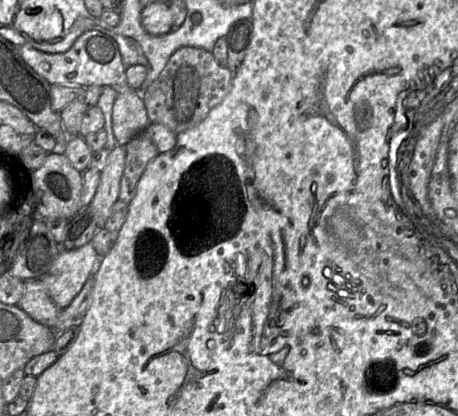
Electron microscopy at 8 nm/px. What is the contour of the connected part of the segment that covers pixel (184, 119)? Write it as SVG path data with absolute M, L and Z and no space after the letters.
M195 47L177 49L167 61L159 76L141 94L151 123L164 125L179 134L199 124L209 111L229 93L233 75L227 67L221 67L211 52Z

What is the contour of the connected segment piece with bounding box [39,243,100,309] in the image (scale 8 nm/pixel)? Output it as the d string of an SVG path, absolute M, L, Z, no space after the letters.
M91 243L74 250L60 249L49 270L39 279L53 302L64 309L87 279L98 272L99 262L100 257Z

